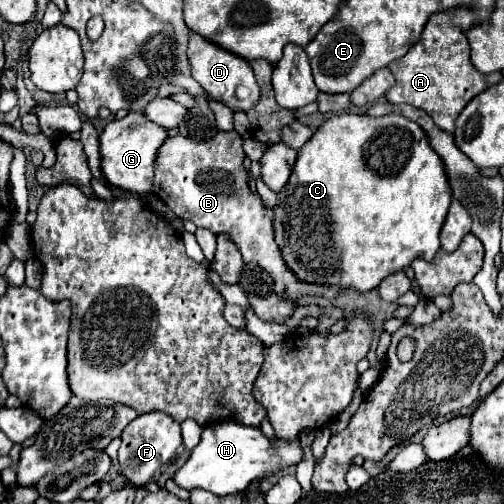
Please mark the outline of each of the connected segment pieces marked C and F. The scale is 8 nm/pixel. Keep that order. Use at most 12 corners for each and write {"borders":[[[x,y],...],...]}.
{"borders":[[[335,114],[273,232],[297,280],[433,260],[451,192],[399,114]],[[141,414],[119,448],[123,478],[143,486],[183,444],[179,422]]]}

